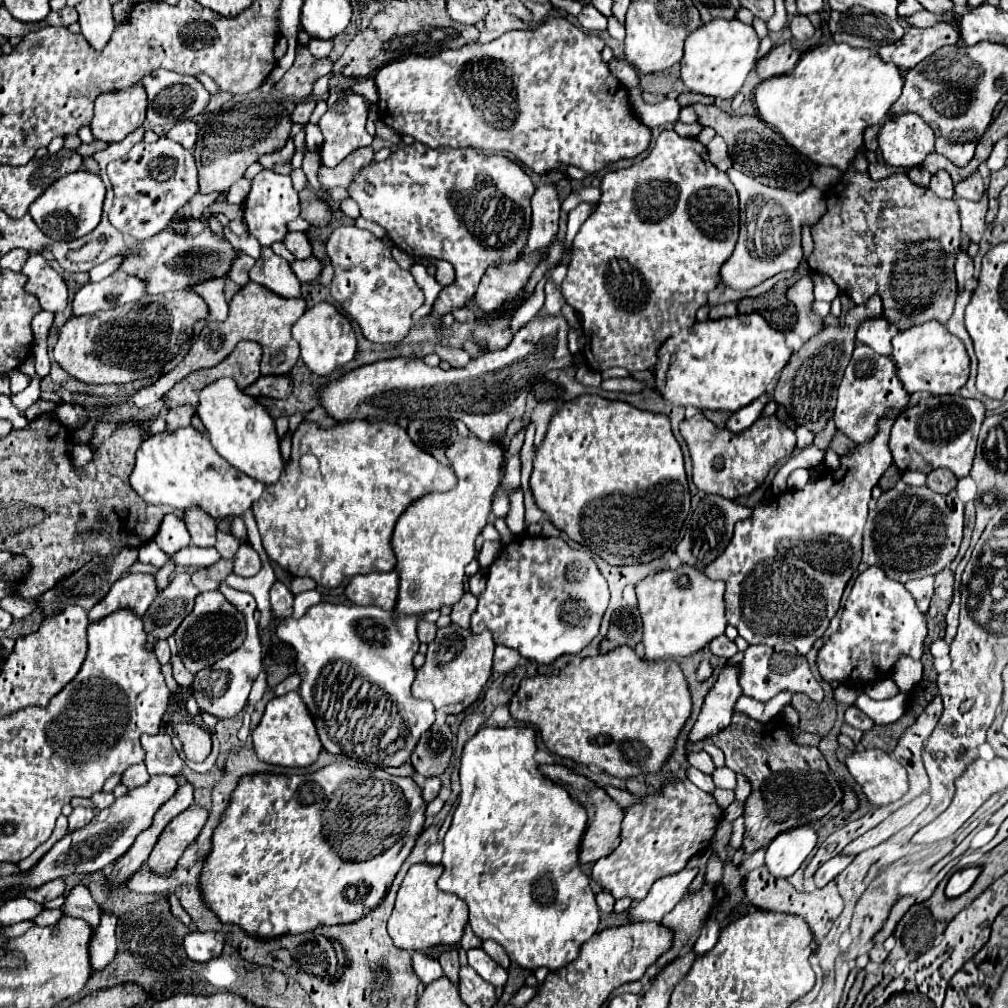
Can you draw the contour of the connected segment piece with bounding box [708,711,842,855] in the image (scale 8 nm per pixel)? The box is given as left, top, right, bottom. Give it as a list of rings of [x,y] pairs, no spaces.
[[[736,711],[730,727],[722,729],[716,737],[708,737],[724,751],[726,767],[736,773],[744,773],[752,783],[752,793],[744,803],[742,815],[746,829],[742,849],[748,855],[766,847],[782,831],[822,819],[834,805],[842,801],[842,789],[824,755],[818,751],[818,747],[798,745],[794,741],[796,731],[798,727],[788,725],[782,715],[776,715],[768,723],[760,723]]]

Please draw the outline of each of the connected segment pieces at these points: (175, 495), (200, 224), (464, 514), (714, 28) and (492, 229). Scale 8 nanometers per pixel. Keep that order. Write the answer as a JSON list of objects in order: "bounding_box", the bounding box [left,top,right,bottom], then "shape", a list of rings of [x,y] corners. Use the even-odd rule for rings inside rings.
[{"bounding_box":[130,427,266,523],"shape":[[[184,427],[174,433],[164,431],[146,439],[136,453],[136,467],[130,475],[130,485],[146,503],[172,505],[176,509],[200,507],[212,515],[216,523],[248,511],[266,487],[246,473],[230,467],[230,463],[214,451],[206,431],[198,431],[194,427]]]},{"bounding_box":[118,213,238,295],"shape":[[[178,213],[158,235],[128,245],[118,271],[126,271],[126,275],[138,275],[138,279],[146,279],[146,293],[160,295],[176,289],[192,289],[206,279],[226,277],[236,255],[238,251],[228,243],[228,239],[212,233],[212,229],[202,219]],[[180,223],[186,225],[184,233],[176,233],[176,227]]]},{"bounding_box":[392,435,504,619],"shape":[[[470,435],[462,443],[448,447],[446,455],[458,477],[458,485],[448,493],[432,493],[418,499],[398,519],[392,535],[392,549],[396,555],[396,571],[398,571],[400,587],[398,587],[398,603],[392,611],[392,619],[398,619],[400,615],[424,617],[424,613],[432,609],[452,607],[464,595],[464,567],[476,557],[474,539],[488,523],[492,495],[500,485],[500,469],[502,469],[502,457],[504,457],[502,451],[504,451],[502,445],[482,443],[474,435]]]},{"bounding_box":[680,19,760,99],"shape":[[[712,19],[686,37],[684,57],[680,61],[680,77],[692,93],[732,99],[746,81],[746,75],[754,69],[758,45],[760,39],[752,25],[746,25],[738,19]]]},{"bounding_box":[348,143,534,321],"shape":[[[412,143],[394,151],[382,163],[372,161],[366,165],[358,173],[358,179],[348,187],[348,193],[358,203],[360,215],[382,225],[390,241],[410,257],[434,257],[454,265],[454,283],[440,291],[430,311],[430,317],[440,321],[446,313],[468,305],[488,265],[502,265],[520,259],[530,229],[530,197],[534,193],[534,185],[524,169],[504,155],[486,155],[478,149],[432,149],[422,143]]]}]

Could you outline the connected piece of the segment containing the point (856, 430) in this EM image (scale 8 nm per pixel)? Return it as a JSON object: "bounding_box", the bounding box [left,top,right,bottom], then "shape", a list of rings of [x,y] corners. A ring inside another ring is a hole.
{"bounding_box":[834,345,910,443],"shape":[[[856,345],[854,355],[844,371],[842,383],[838,387],[838,403],[834,409],[834,425],[854,443],[868,443],[878,433],[878,419],[886,411],[902,411],[910,401],[910,393],[902,387],[896,375],[894,359],[878,355],[866,345]]]}

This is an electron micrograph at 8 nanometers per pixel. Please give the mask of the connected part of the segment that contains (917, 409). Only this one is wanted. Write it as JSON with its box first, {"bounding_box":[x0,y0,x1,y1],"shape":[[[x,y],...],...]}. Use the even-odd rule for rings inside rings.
{"bounding_box":[890,395,986,479],"shape":[[[940,395],[922,397],[918,405],[910,407],[902,417],[894,421],[890,431],[890,451],[892,463],[900,471],[922,471],[946,467],[958,479],[966,477],[972,469],[976,441],[980,425],[986,417],[986,407],[978,399],[964,399],[960,395]]]}

